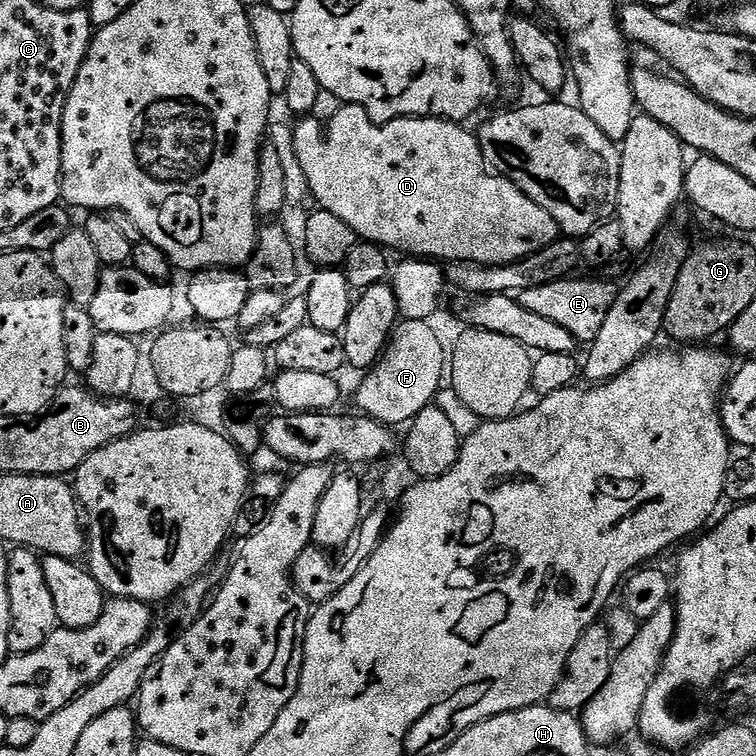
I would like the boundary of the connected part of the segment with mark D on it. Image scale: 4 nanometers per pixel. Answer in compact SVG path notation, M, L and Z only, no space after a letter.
M345 104L334 118L330 118L323 124L313 118L304 118L299 125L295 125L294 146L297 148L298 161L306 174L306 182L309 183L311 199L317 200L319 207L325 212L334 214L334 218L342 218L346 226L356 231L361 241L370 244L379 244L385 249L401 248L404 254L412 258L431 258L436 262L451 262L453 260L465 260L466 262L478 262L479 264L513 264L515 260L526 258L546 246L550 246L561 235L560 227L534 202L521 188L508 177L500 175L495 170L490 170L486 158L480 149L480 141L464 129L465 125L451 120L437 120L434 116L418 116L402 120L392 120L389 124L376 124L369 117L365 108L357 104Z

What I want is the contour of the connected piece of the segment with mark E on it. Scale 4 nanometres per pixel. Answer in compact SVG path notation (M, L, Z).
M576 279L559 280L546 286L522 290L518 294L518 299L522 306L526 306L526 310L531 310L533 314L570 330L577 342L588 346L594 338L598 338L598 330L602 330L602 322L606 322L606 314L610 314L610 306L614 306L618 288L608 280Z

